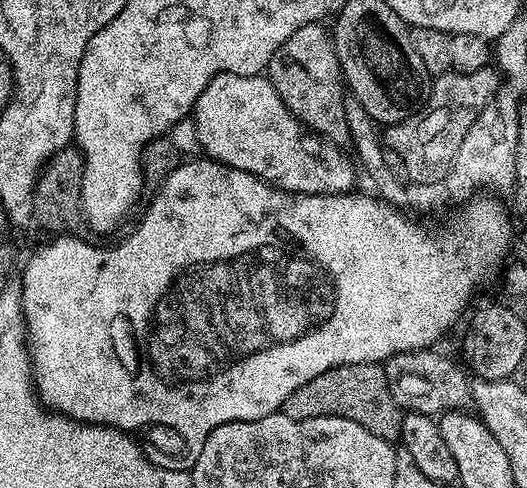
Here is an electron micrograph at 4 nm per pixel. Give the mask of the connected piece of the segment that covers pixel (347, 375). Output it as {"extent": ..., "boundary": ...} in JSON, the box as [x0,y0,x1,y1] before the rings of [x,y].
{"extent":[283,362,403,443],"boundary":[[[375,362],[343,364],[315,376],[315,380],[307,380],[303,388],[295,388],[295,392],[287,396],[283,412],[291,416],[291,420],[323,416],[355,420],[355,424],[363,424],[367,432],[375,432],[375,436],[392,443],[396,443],[401,437],[403,411],[391,396],[391,388],[387,388],[384,365]]]}

